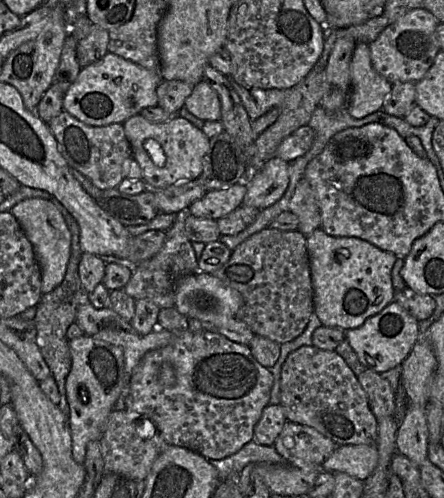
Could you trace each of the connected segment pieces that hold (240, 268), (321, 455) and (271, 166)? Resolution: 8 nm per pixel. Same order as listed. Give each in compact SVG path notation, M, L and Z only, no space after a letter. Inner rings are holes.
M265 228L238 245L228 262L212 275L241 293L243 305L236 318L246 323L255 334L281 344L298 337L307 326L313 312L313 286L306 236L300 231Z
M287 421L274 446L288 465L320 473L323 462L339 445L312 427Z
M278 157L269 159L259 170L249 172L243 206L265 209L277 202L288 187L289 163Z

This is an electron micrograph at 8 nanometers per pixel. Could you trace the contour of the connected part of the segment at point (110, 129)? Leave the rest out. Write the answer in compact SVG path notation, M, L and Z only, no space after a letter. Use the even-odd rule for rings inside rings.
M61 111L47 125L57 141L59 152L68 165L89 178L96 187L101 190L117 188L125 179L129 161L132 159L132 150L123 123L91 126L66 111Z

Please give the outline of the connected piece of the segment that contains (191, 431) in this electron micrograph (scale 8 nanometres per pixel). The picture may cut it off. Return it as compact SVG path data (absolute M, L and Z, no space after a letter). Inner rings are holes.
M188 329L182 332L172 332L171 342L161 348L147 352L133 371L129 386L124 393L126 409L124 411L135 411L148 417L155 424L157 430L162 434L164 440L174 446L183 447L196 452L206 459L221 460L237 453L244 445L254 439L254 428L259 421L263 409L269 404L271 388L273 385L273 375L270 370L262 366L252 355L249 345L233 342L225 336L211 331L191 332ZM163 363L172 365L176 382L173 386L163 386L159 380L159 371Z

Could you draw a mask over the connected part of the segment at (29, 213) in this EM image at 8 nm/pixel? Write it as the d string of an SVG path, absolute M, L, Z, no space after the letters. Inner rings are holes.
M28 198L10 210L30 241L41 270L42 295L51 292L64 280L71 253L71 234L56 205L51 200Z

